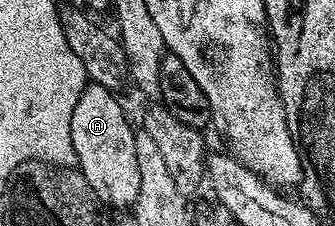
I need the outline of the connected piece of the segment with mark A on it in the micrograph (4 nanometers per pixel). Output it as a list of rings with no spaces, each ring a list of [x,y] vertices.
[[[93,84],[86,85],[80,100],[76,100],[76,108],[72,108],[70,135],[72,136],[72,148],[76,152],[78,161],[76,169],[84,176],[84,180],[88,180],[98,201],[107,207],[126,206],[130,208],[133,207],[136,196],[140,192],[140,167],[136,164],[136,144],[134,143],[136,130],[135,127],[130,127],[130,122],[126,119],[118,98],[119,95],[108,88]]]

